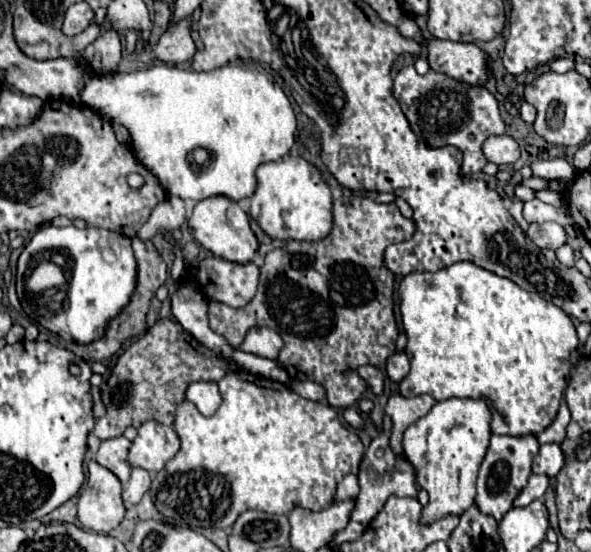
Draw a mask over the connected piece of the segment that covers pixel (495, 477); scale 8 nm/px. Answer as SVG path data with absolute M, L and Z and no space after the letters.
M492 436L476 482L476 506L480 508L480 512L494 516L498 522L502 520L502 516L512 508L512 500L526 486L532 460L538 450L540 444L536 436Z

